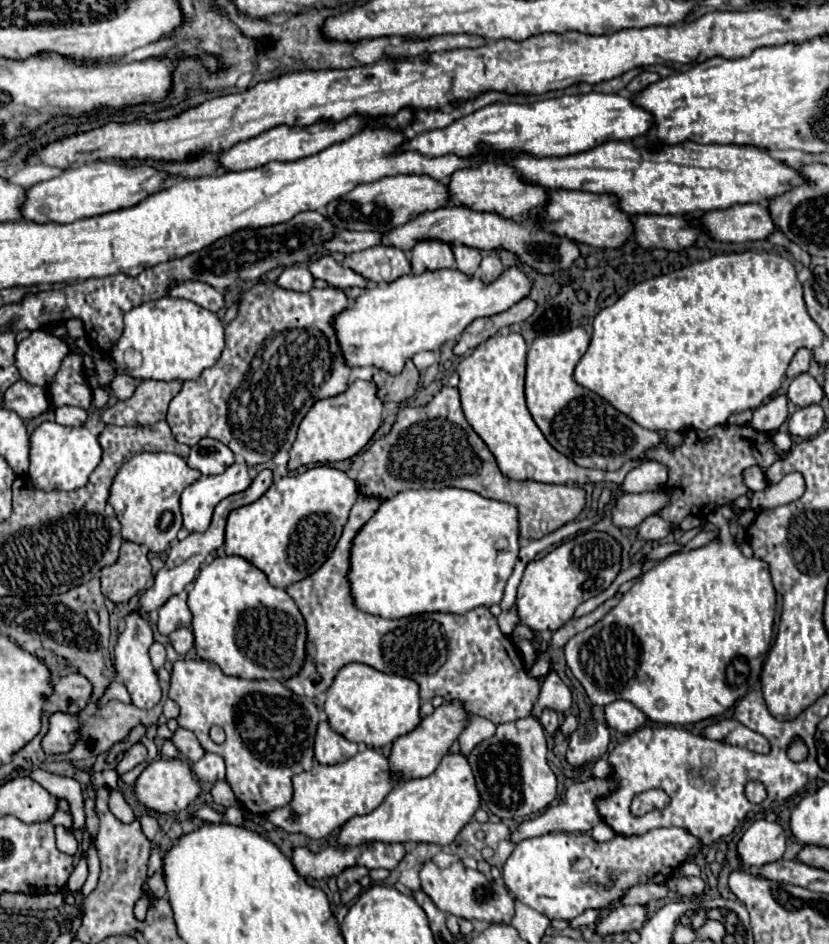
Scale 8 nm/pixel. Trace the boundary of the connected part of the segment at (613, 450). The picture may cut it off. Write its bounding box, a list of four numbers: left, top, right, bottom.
[526,327,682,471]

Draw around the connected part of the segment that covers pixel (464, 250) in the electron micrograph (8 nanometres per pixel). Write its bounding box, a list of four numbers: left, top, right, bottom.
[452,245,482,275]

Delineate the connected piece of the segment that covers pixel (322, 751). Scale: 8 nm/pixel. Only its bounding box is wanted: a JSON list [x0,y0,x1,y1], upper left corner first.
[314,721,358,765]

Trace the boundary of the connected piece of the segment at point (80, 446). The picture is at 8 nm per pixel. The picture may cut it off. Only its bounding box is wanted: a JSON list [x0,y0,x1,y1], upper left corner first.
[28,421,102,491]

